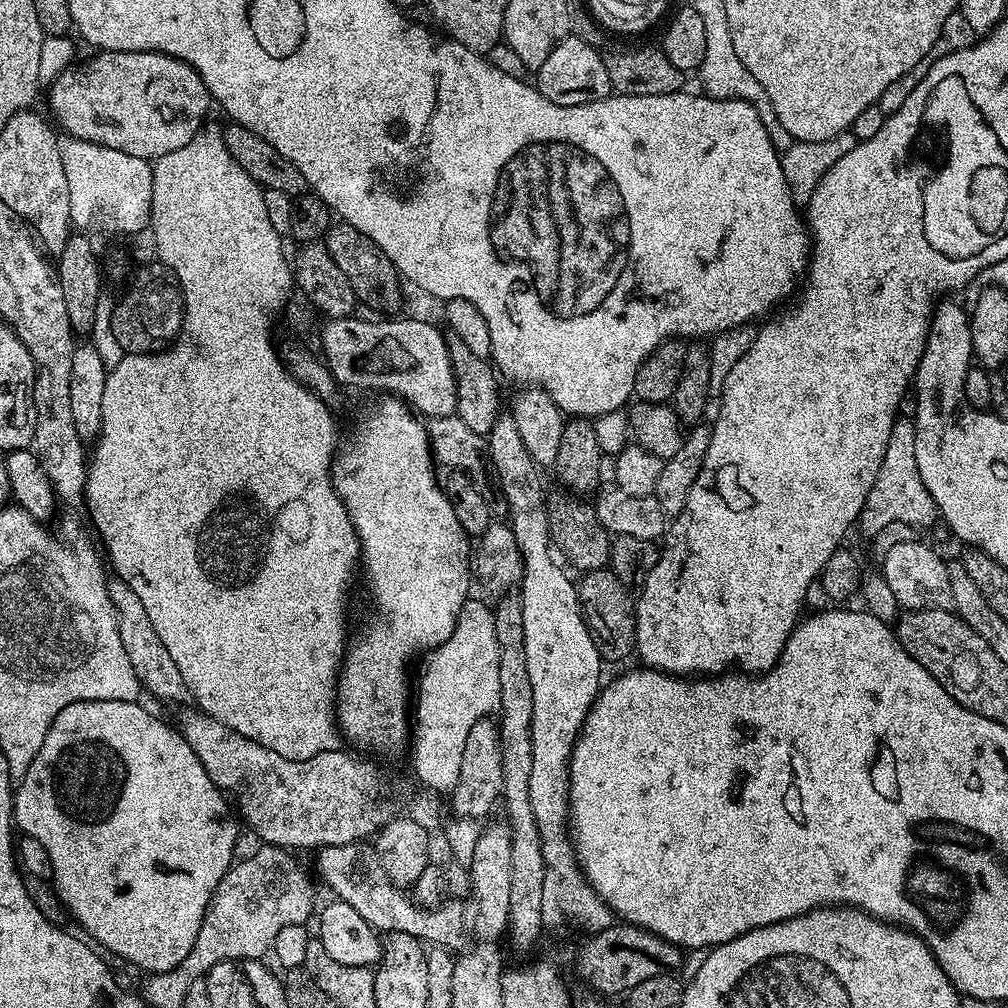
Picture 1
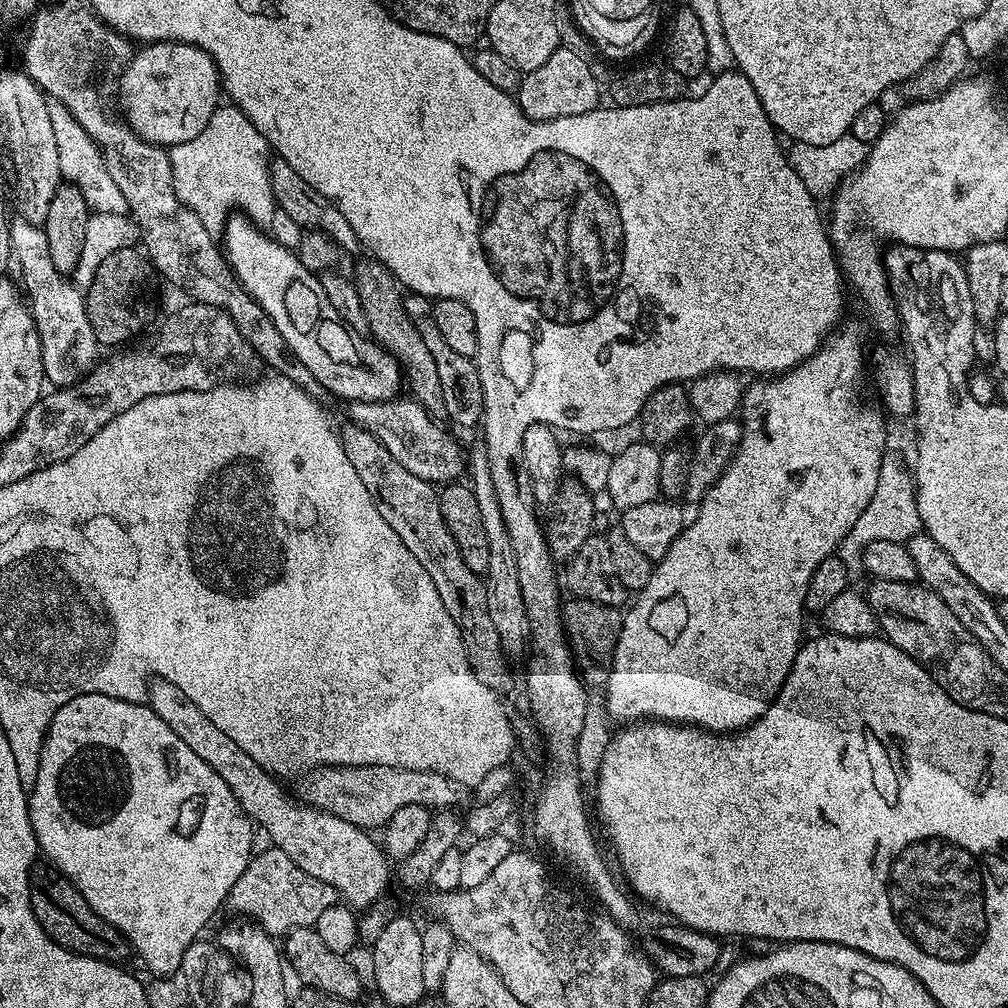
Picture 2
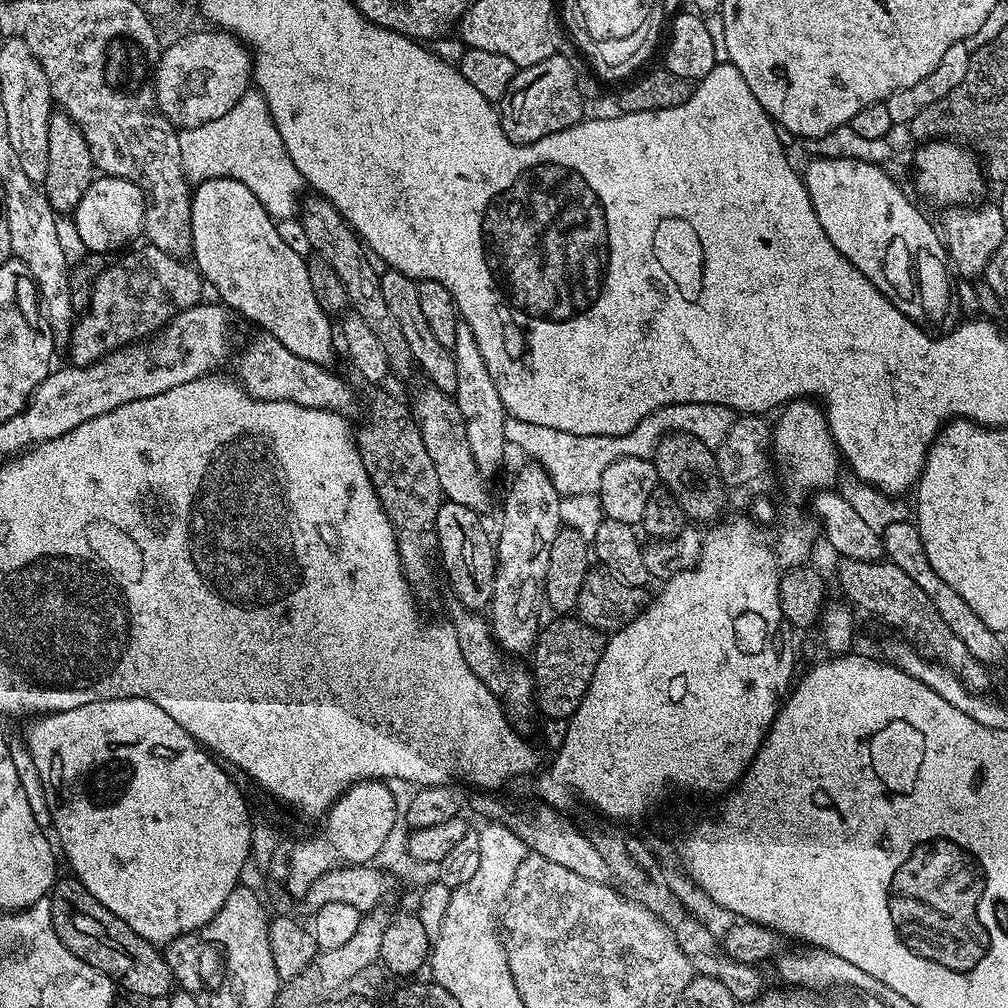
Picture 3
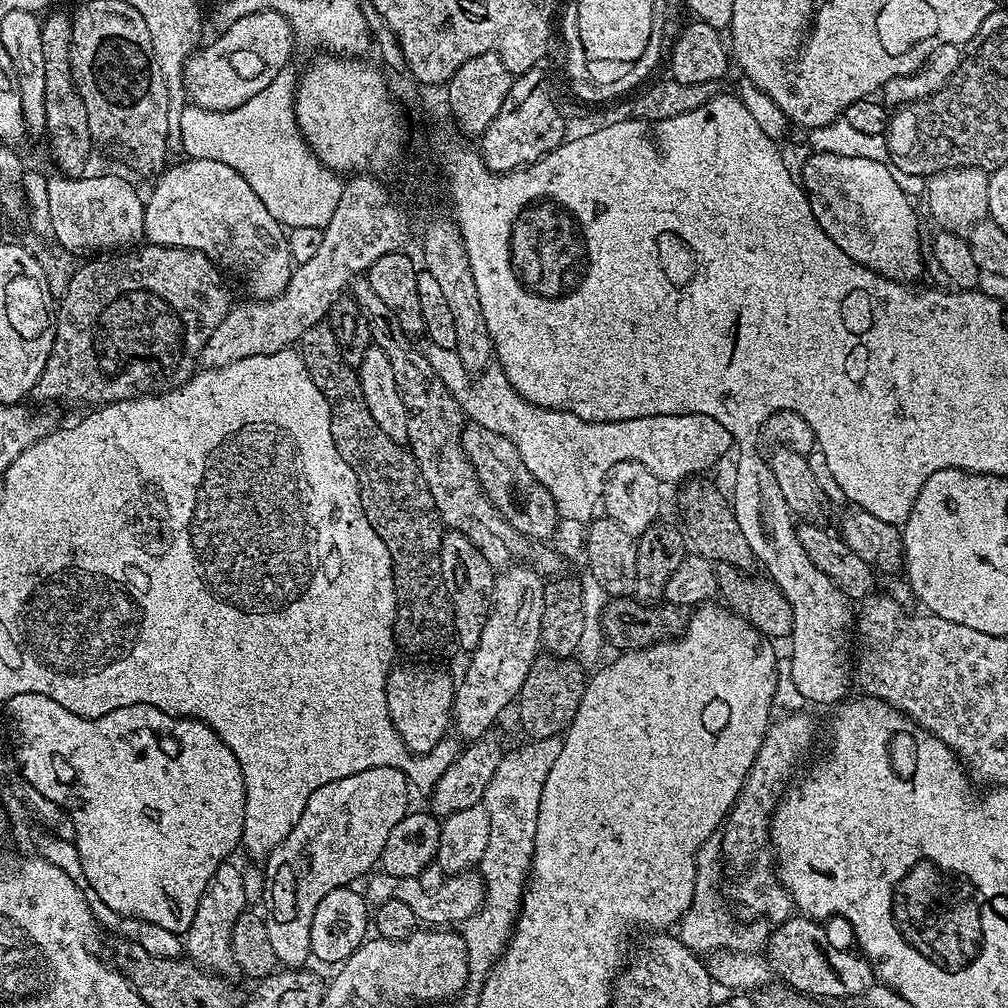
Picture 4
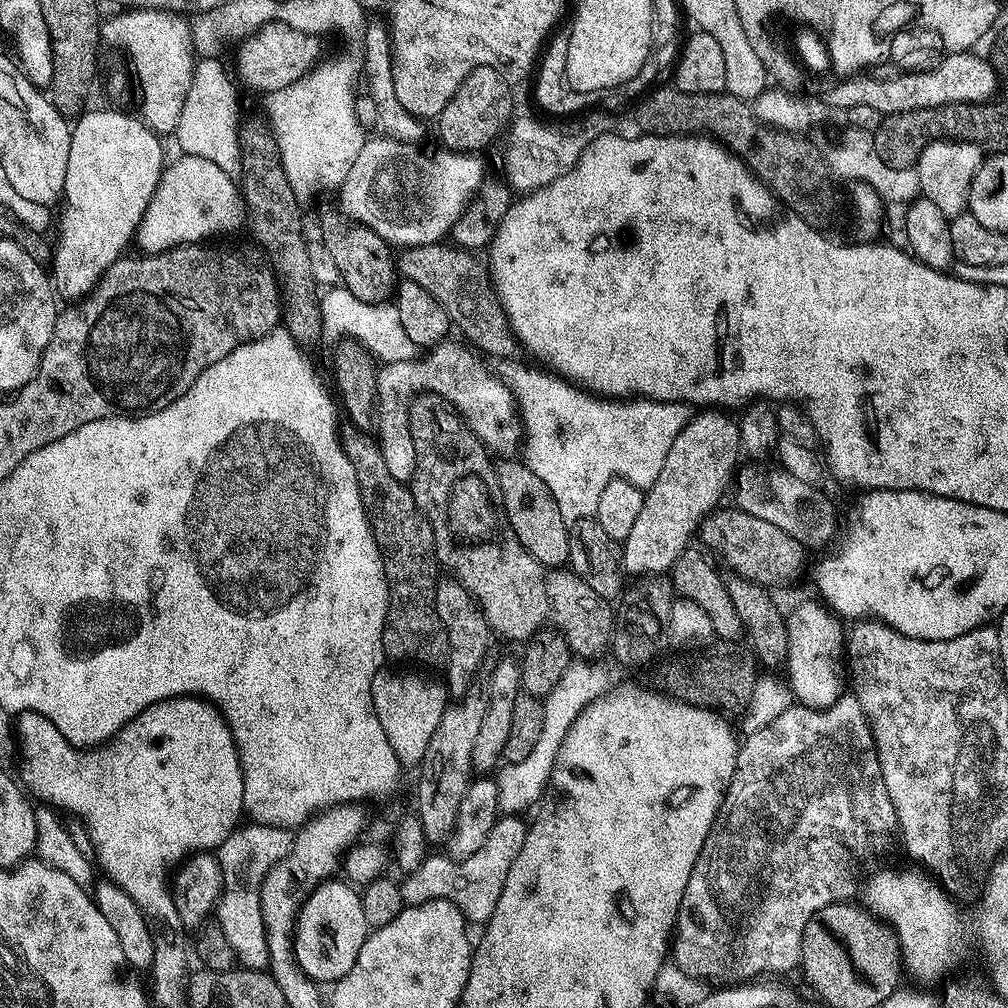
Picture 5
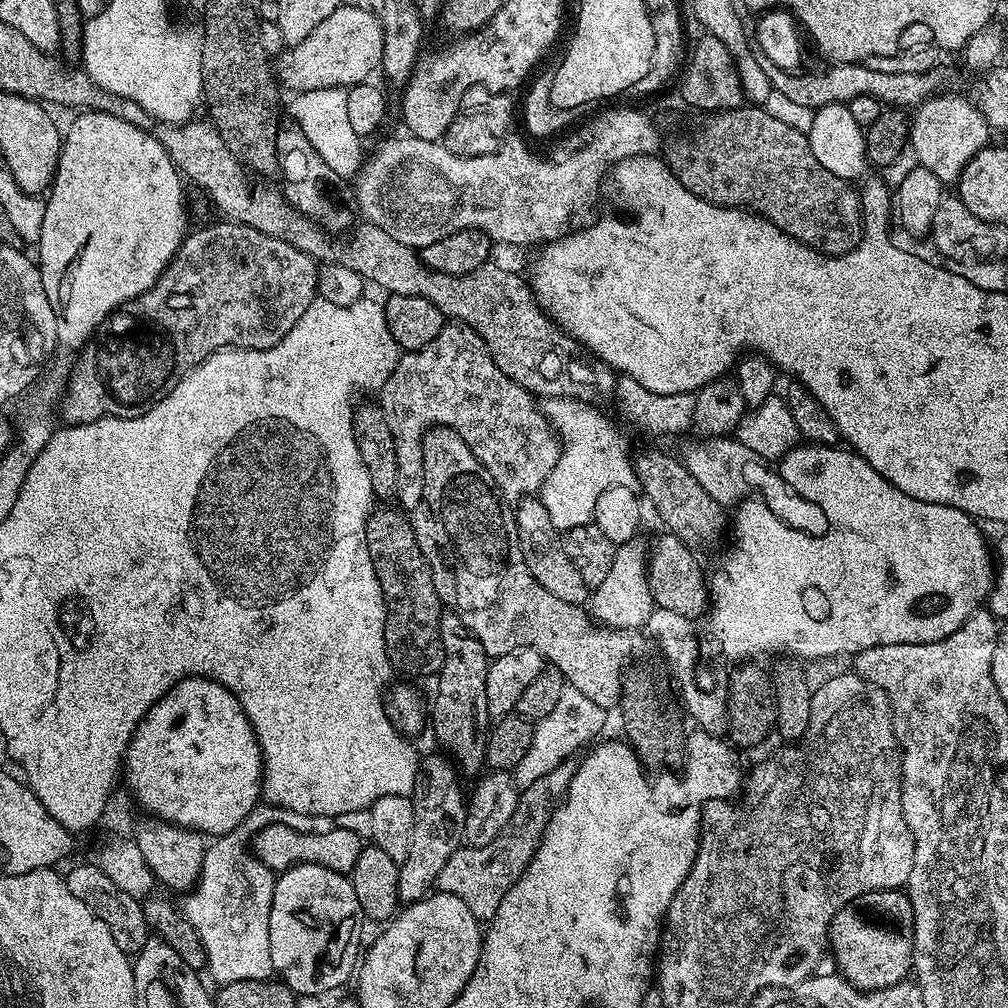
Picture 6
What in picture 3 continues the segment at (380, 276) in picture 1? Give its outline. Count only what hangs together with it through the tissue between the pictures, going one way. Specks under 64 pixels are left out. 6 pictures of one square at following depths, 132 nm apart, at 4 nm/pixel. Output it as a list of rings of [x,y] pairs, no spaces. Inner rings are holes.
[[[424,386],[417,398],[416,404],[411,405],[412,417],[416,420],[418,430],[422,434],[422,442],[426,442],[426,454],[430,454],[430,462],[434,462],[434,470],[438,470],[438,482],[442,486],[445,497],[462,506],[470,506],[470,510],[481,514],[492,504],[492,492],[488,489],[485,473],[478,470],[474,462],[474,454],[470,454],[470,446],[466,442],[466,430],[462,422],[462,410],[458,410],[455,399],[449,393],[431,386]]]

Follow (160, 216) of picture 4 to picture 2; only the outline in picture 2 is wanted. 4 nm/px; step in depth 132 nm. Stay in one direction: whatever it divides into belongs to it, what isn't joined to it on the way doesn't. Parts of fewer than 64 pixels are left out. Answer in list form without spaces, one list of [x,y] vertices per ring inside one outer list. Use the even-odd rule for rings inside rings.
[[[233,215],[224,226],[222,251],[236,281],[262,310],[266,310],[270,322],[278,326],[278,334],[286,338],[286,346],[290,346],[293,356],[314,374],[325,393],[333,392],[344,402],[397,399],[402,392],[401,361],[375,340],[343,324],[338,310],[330,306],[330,298],[326,298],[322,290],[320,276],[302,266],[293,249],[282,246],[267,231],[259,232],[256,228],[259,227],[247,216]]]

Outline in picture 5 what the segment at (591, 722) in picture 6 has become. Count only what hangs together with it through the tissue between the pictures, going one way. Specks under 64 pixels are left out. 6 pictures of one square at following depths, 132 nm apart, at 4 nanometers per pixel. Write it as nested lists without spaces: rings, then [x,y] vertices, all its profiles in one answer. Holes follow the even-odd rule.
[[[573,659],[566,670],[566,674],[562,674],[562,678],[558,678],[554,690],[550,690],[550,694],[543,697],[544,721],[542,722],[542,734],[538,734],[538,743],[534,746],[531,754],[522,758],[522,762],[505,763],[495,773],[494,779],[498,786],[498,802],[500,803],[501,813],[524,814],[524,811],[531,804],[536,806],[541,803],[552,778],[554,762],[558,758],[558,750],[562,746],[570,726],[574,726],[578,714],[582,714],[582,710],[586,710],[586,706],[590,706],[590,702],[594,702],[608,691],[610,681],[608,681],[607,670],[600,664],[591,664],[588,660],[591,659]]]

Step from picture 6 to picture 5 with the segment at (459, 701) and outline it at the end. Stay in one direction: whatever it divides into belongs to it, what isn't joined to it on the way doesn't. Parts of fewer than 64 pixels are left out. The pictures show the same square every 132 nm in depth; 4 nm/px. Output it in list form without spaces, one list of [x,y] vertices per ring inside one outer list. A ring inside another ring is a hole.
[[[456,578],[441,579],[436,586],[436,605],[442,618],[442,626],[448,635],[448,663],[446,685],[449,693],[463,694],[473,687],[472,679],[476,671],[484,664],[484,655],[488,652],[490,629],[488,619],[477,603],[475,596]]]

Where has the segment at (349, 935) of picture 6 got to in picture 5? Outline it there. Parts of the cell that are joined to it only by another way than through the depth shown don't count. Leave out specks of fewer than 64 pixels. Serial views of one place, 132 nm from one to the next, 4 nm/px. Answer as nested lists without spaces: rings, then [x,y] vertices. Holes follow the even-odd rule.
[[[338,879],[317,885],[301,906],[296,920],[296,960],[309,979],[324,986],[341,980],[350,966],[354,966],[358,950],[362,950],[370,931],[366,914],[362,914],[361,893],[351,883]]]

